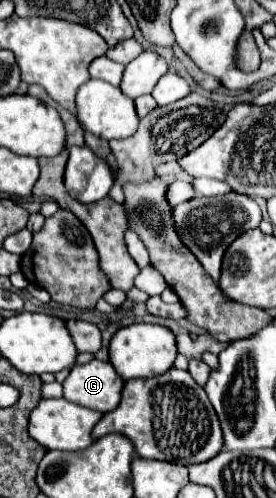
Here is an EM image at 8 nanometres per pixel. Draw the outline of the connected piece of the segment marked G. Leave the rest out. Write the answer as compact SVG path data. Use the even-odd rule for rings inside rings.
M93 359L85 365L75 365L63 381L63 397L71 403L95 409L99 413L113 411L121 401L123 379L107 361Z

